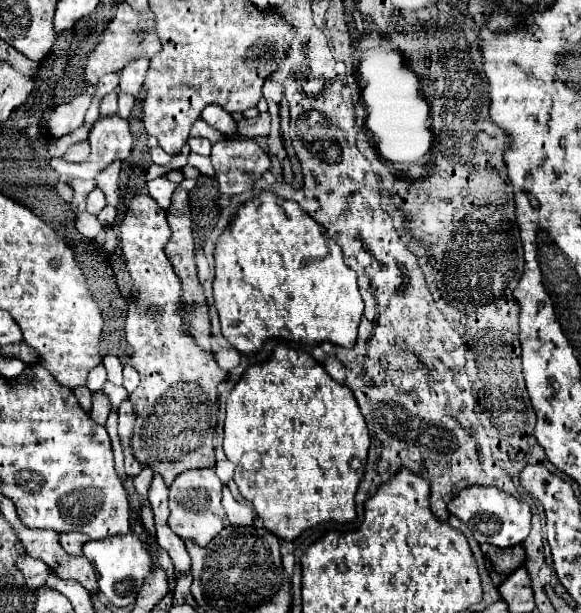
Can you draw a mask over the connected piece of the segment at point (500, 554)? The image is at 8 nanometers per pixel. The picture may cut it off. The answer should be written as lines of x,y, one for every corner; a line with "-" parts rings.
484,545
484,555
488,559
488,573
490,573
490,579
492,583
498,587
514,569
522,567
524,565
524,559
526,559
526,553
524,553
524,547
522,545
516,545
516,547
510,547
510,549
498,549
494,545

